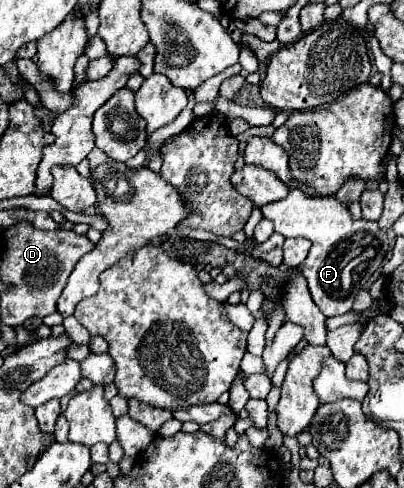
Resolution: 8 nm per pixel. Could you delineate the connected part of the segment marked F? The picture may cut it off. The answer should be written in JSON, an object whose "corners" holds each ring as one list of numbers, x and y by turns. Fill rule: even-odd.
{"corners":[[292,190,288,198,270,202,262,208,264,218,274,222,274,230,282,236,302,236,312,242,309,254,301,265,310,294,316,306,326,316,340,316,352,310,352,300,358,290,378,270,388,252,386,232,376,222,352,220,348,208,332,198,310,198,302,190],[352,252,352,256,348,256]]}

